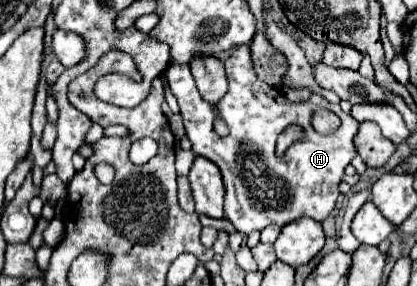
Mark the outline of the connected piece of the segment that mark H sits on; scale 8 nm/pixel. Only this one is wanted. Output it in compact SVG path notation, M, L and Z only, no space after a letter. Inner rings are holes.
M237 46L231 56L225 62L225 76L229 82L229 90L227 96L223 96L223 100L217 104L217 110L211 108L205 100L201 100L197 88L195 88L195 80L191 76L189 64L173 64L169 66L169 70L165 72L169 86L173 90L173 94L177 96L179 108L181 108L181 116L183 116L183 124L185 124L185 132L193 144L193 150L199 156L209 158L213 164L219 166L221 176L223 176L223 184L225 184L225 218L243 234L249 234L253 230L263 230L265 226L277 224L277 226L285 226L289 222L295 222L299 218L313 218L317 222L323 222L335 208L337 196L339 196L339 180L343 176L345 166L351 162L351 158L355 156L355 146L353 146L353 136L357 134L357 120L353 120L351 114L345 114L341 110L339 104L331 104L327 102L323 96L319 94L311 94L311 98L307 102L289 102L285 98L285 94L269 84L265 84L263 80L257 78L255 68L253 68L253 60L251 60L251 52L249 46ZM315 106L327 106L333 108L335 114L339 114L341 118L341 126L333 132L333 134L317 134L311 126L311 114L315 110ZM215 114L221 114L223 120L227 122L229 134L227 136L219 136L213 128L213 120ZM291 124L297 124L305 136L297 142L293 142L285 154L279 158L275 154L275 142L277 136Z

